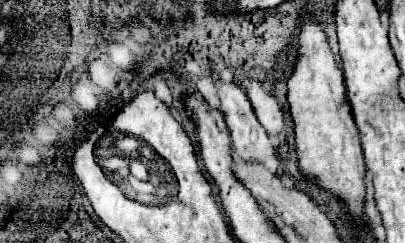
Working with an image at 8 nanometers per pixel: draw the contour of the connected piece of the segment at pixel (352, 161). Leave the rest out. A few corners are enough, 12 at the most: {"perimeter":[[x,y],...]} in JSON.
{"perimeter":[[318,23],[288,81],[304,175],[360,219],[364,157]]}

